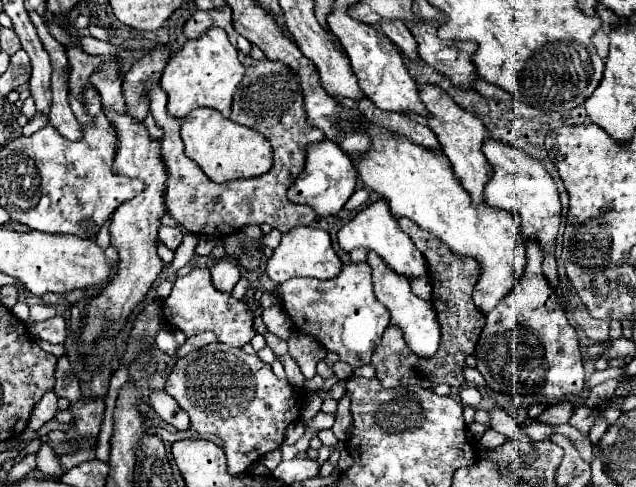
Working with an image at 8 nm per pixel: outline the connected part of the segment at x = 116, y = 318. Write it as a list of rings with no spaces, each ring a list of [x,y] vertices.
[[[108,112],[108,120],[116,128],[116,138],[118,138],[112,172],[116,172],[118,176],[142,180],[144,190],[138,196],[134,196],[132,200],[122,202],[116,208],[116,212],[112,214],[110,242],[112,242],[112,246],[116,246],[116,250],[120,254],[120,264],[118,264],[116,276],[102,290],[102,294],[92,298],[90,304],[86,306],[86,320],[84,320],[84,328],[80,334],[82,354],[90,354],[94,338],[102,336],[104,332],[108,332],[108,336],[114,336],[124,326],[128,314],[134,310],[134,306],[138,306],[146,298],[152,282],[164,270],[164,262],[156,254],[158,226],[160,226],[160,218],[166,212],[166,208],[164,208],[166,166],[160,160],[160,142],[150,140],[146,126],[142,122],[134,122],[128,114]]]

